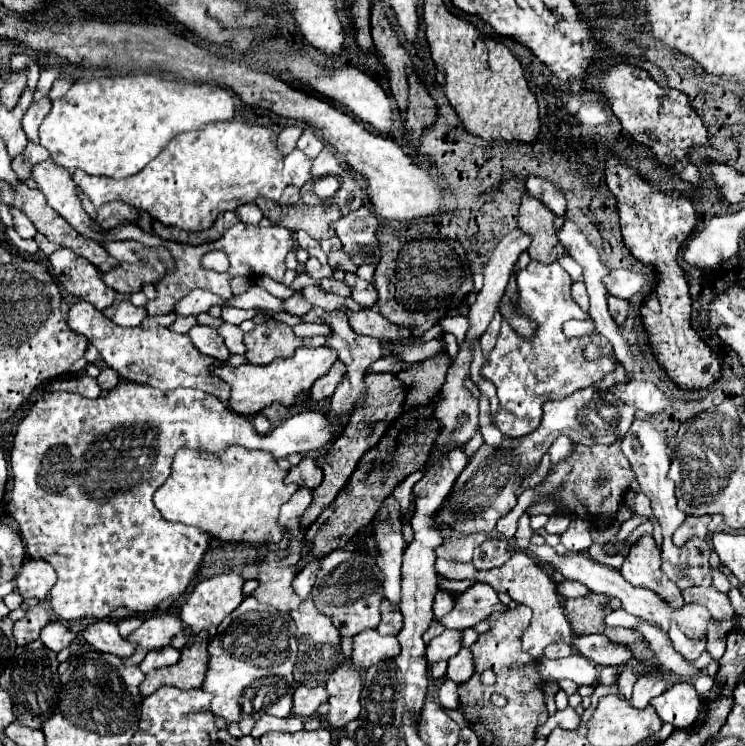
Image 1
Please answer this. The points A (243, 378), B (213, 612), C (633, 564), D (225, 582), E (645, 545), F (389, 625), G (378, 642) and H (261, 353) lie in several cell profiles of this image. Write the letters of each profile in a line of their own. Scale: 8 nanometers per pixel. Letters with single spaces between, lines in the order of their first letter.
A
B D
C E
F
G
H

